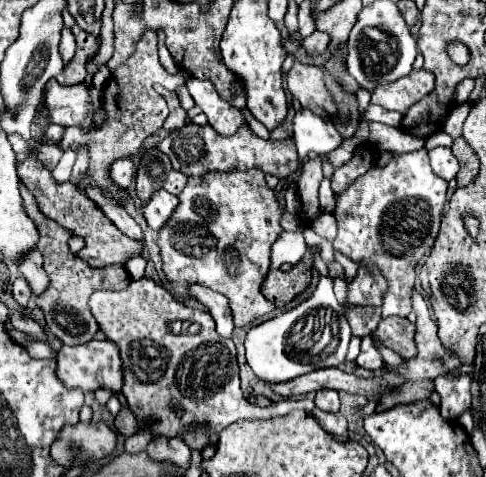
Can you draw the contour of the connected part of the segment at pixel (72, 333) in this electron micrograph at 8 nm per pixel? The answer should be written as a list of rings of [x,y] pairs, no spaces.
[[[21,186],[21,194],[27,194],[27,198],[23,198],[23,210],[33,220],[33,224],[37,226],[37,232],[39,232],[37,250],[43,254],[43,258],[45,258],[43,268],[49,274],[49,286],[41,296],[37,296],[37,306],[45,314],[45,322],[47,322],[49,332],[55,334],[63,344],[67,344],[67,346],[85,344],[85,342],[93,340],[95,332],[99,330],[97,322],[93,320],[93,316],[89,312],[89,306],[87,306],[89,296],[95,290],[125,290],[131,282],[129,272],[121,264],[111,264],[111,266],[105,266],[105,268],[91,268],[81,258],[71,254],[68,246],[71,233],[53,220],[45,218],[37,210],[35,200],[27,192],[25,186]]]

